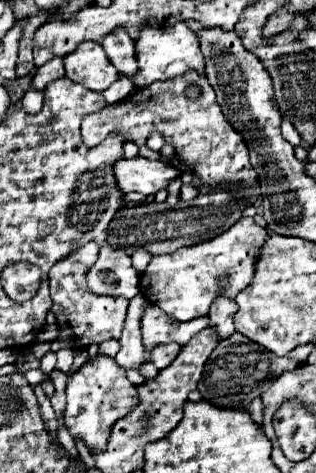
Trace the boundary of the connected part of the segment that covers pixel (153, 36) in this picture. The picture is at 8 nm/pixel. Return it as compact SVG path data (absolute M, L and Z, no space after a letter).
M177 23L175 27L169 27L169 29L145 27L141 31L141 37L135 43L135 49L137 49L139 73L131 81L137 87L147 87L155 81L169 81L169 79L181 77L191 69L197 71L199 75L205 75L205 61L203 61L199 37L185 23Z

